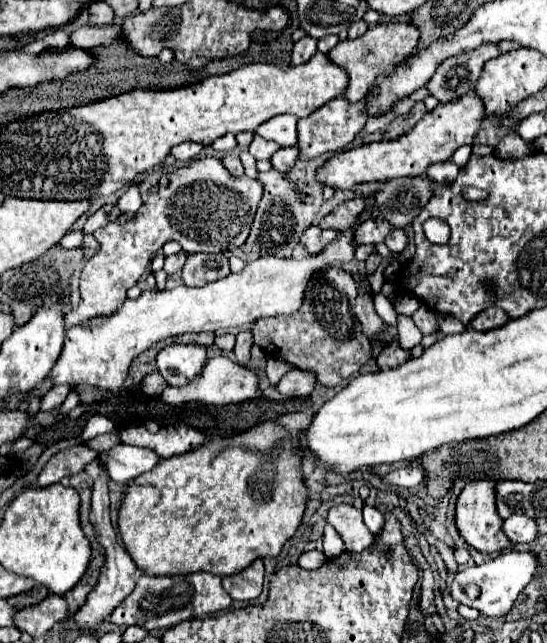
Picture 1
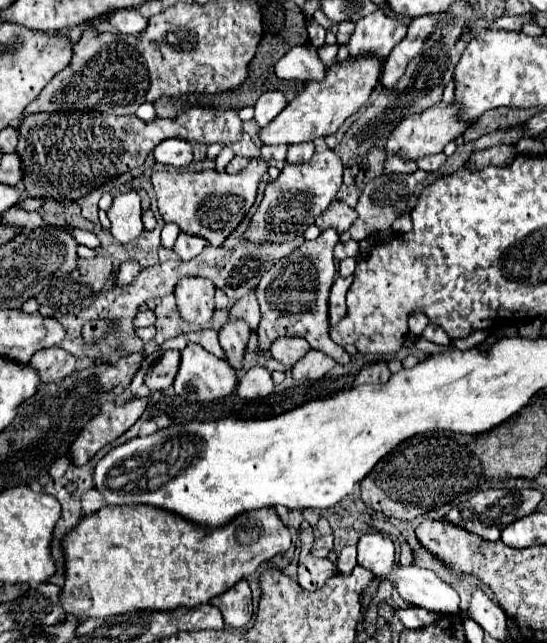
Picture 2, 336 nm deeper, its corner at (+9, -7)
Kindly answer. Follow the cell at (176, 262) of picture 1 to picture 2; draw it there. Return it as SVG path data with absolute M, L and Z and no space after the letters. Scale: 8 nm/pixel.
M181 233L181 235L177 237L177 241L175 241L173 251L177 253L179 259L193 259L193 257L197 257L197 255L203 251L205 245L207 245L205 239L197 237L197 235Z

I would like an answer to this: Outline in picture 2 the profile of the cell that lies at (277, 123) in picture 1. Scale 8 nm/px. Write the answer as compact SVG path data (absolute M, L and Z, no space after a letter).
M267 91L255 103L255 121L259 127L265 127L271 119L275 119L287 105L287 99L281 91Z

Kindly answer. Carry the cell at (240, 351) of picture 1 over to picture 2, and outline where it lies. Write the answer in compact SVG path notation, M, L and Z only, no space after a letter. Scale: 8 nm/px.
M251 289L247 295L243 295L243 299L239 299L233 307L231 307L231 313L229 317L237 317L237 319L245 319L253 331L257 329L257 323L259 323L259 303L257 303L257 295L255 295L255 289Z

